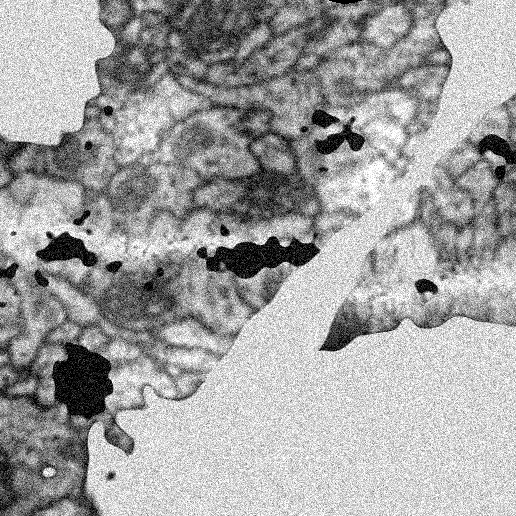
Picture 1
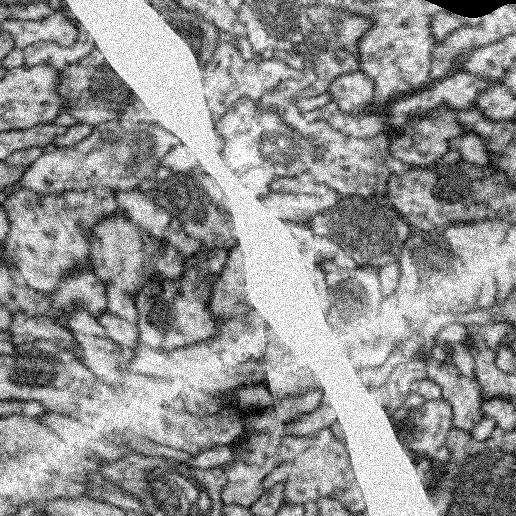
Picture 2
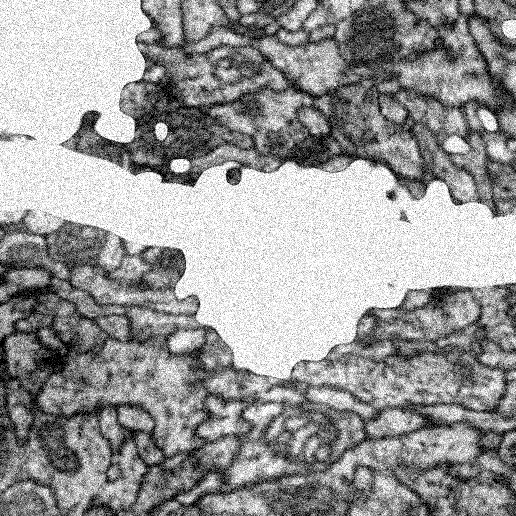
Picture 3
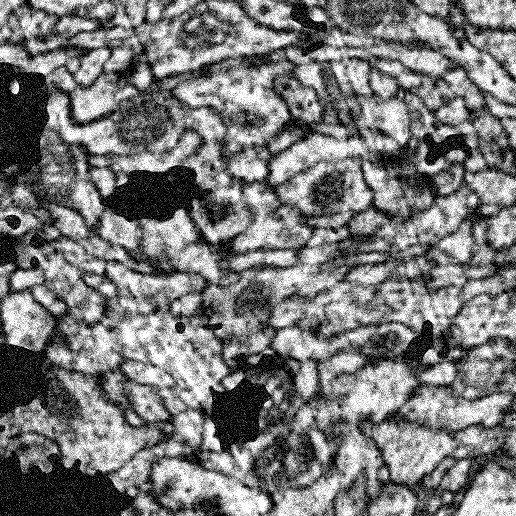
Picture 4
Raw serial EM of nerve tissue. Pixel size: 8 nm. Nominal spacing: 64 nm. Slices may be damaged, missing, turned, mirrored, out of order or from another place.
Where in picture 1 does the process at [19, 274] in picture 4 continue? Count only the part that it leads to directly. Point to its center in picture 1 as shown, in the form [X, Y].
[67, 332]

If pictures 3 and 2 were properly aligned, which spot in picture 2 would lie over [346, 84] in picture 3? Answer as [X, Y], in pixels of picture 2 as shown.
[137, 122]

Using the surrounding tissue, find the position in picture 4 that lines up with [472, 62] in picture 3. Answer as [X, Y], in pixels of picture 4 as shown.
[460, 41]

